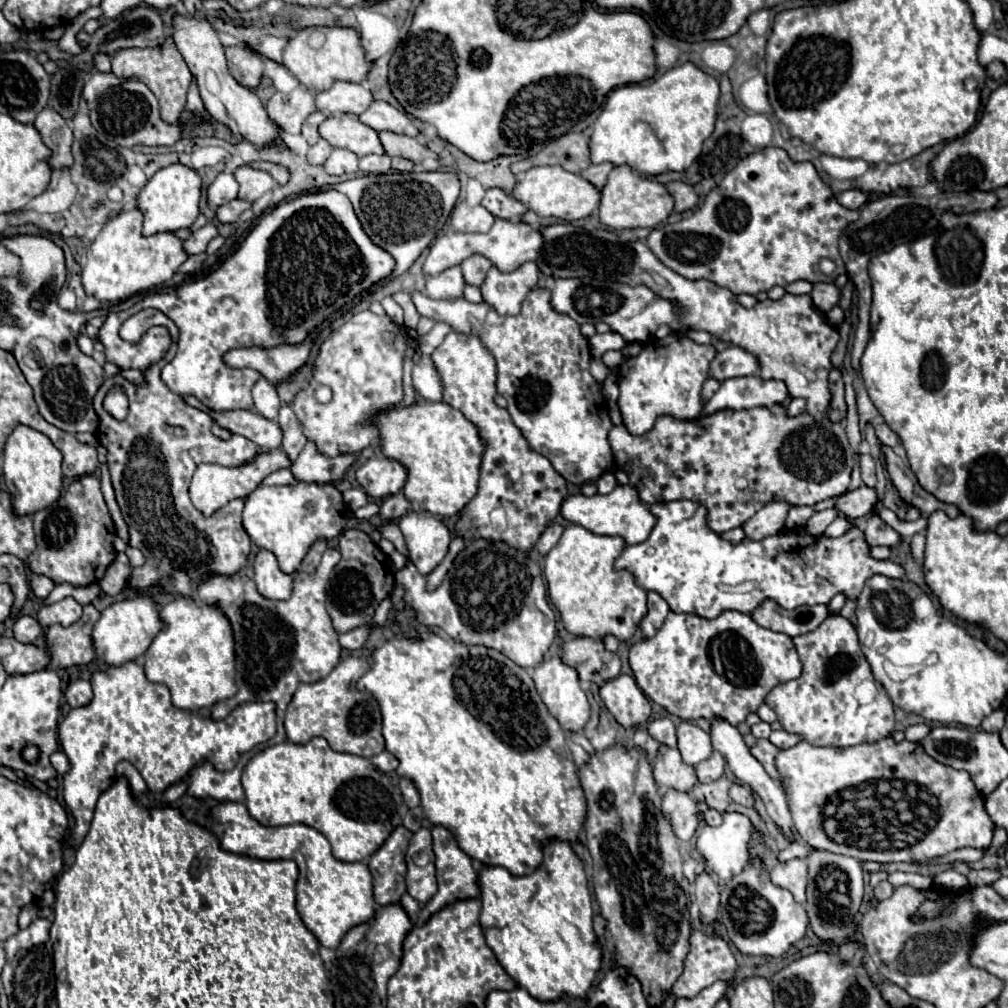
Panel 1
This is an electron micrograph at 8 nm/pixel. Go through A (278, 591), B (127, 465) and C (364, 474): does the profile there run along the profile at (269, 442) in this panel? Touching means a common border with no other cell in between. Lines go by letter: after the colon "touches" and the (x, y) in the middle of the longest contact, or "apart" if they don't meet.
A: apart
B: touches (199, 409)
C: apart

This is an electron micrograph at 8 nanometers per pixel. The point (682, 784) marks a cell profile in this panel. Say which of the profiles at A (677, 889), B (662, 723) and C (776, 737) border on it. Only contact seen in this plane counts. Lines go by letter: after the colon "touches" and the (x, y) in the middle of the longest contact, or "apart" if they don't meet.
A: touches (654, 777)
B: touches (668, 745)
C: apart

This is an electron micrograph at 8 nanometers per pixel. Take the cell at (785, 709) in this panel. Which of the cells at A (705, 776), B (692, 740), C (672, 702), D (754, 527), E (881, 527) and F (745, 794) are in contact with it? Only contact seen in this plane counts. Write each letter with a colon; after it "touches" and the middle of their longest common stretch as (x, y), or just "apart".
A: apart
B: apart
C: touches (793, 678)
D: apart
E: apart
F: apart

